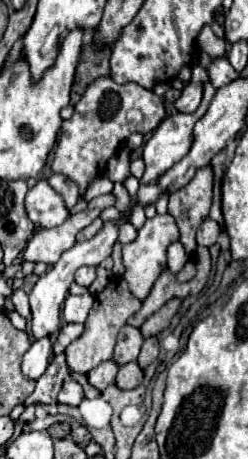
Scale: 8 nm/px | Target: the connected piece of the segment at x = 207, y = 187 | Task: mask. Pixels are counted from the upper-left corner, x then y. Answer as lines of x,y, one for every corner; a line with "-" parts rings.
203,166
197,170
193,180
171,192
169,196
169,214
175,218
181,242
189,254
189,258
195,256
195,232
199,224
207,218
211,208
211,190
213,190
213,168

